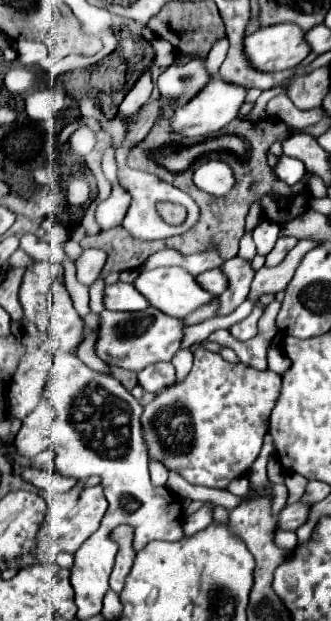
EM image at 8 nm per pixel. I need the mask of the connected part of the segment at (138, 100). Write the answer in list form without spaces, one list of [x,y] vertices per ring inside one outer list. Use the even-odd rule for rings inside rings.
[[[145,72],[145,74],[137,80],[137,84],[127,92],[127,96],[125,96],[125,100],[121,102],[119,110],[121,110],[123,114],[133,114],[133,112],[137,112],[137,110],[149,100],[151,90],[153,90],[151,74]]]

